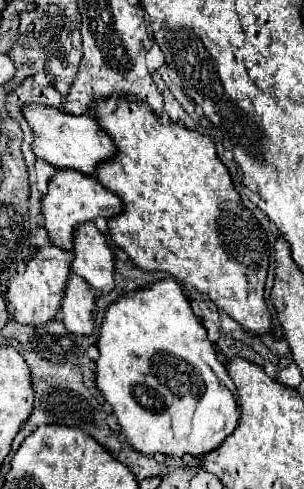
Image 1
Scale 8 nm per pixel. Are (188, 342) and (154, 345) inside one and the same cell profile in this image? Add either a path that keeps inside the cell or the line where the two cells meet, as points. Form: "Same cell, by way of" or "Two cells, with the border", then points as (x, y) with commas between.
Same cell, by way of (172, 339)

